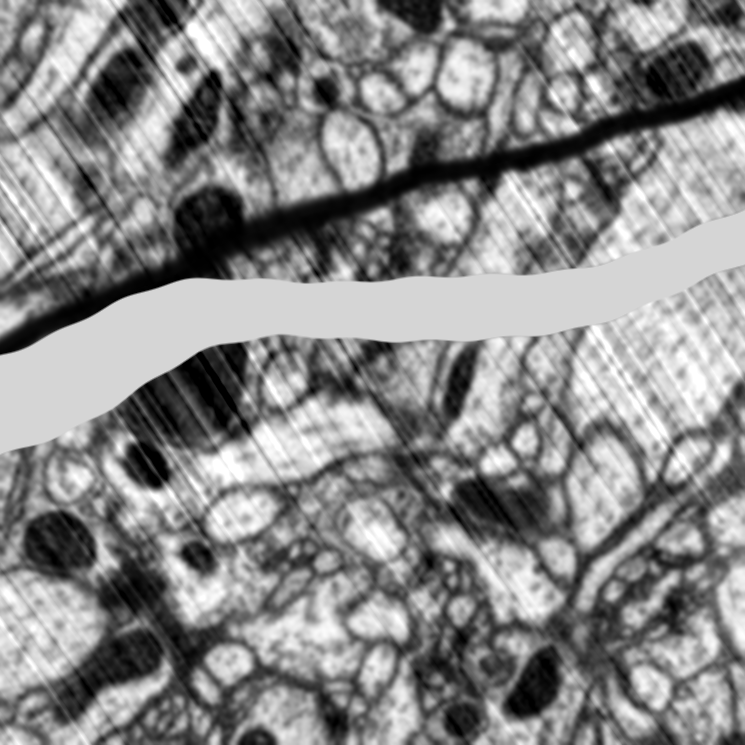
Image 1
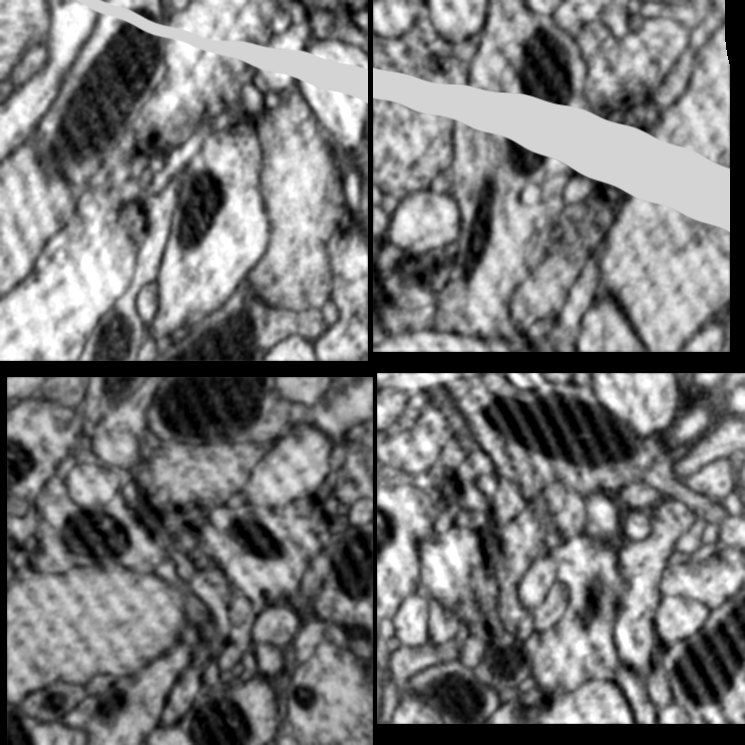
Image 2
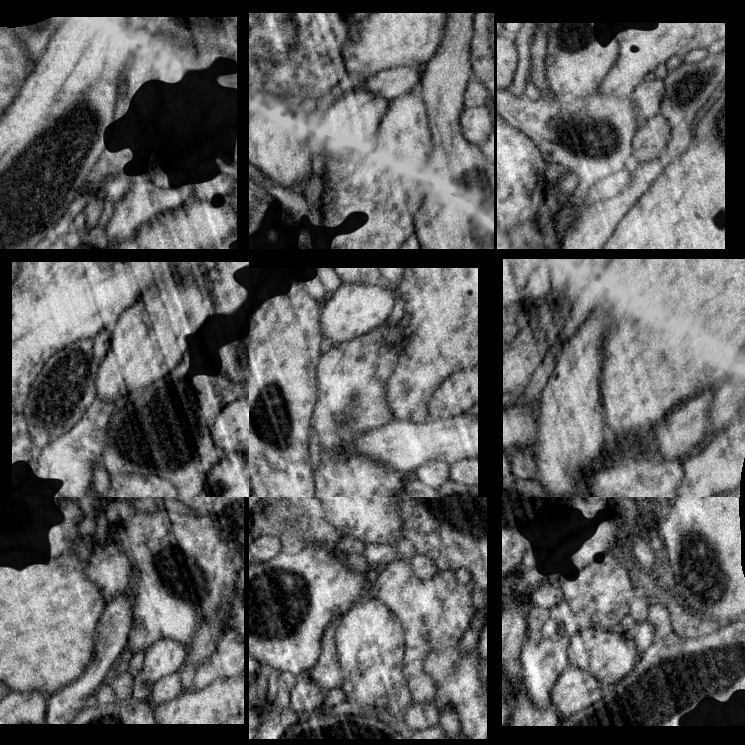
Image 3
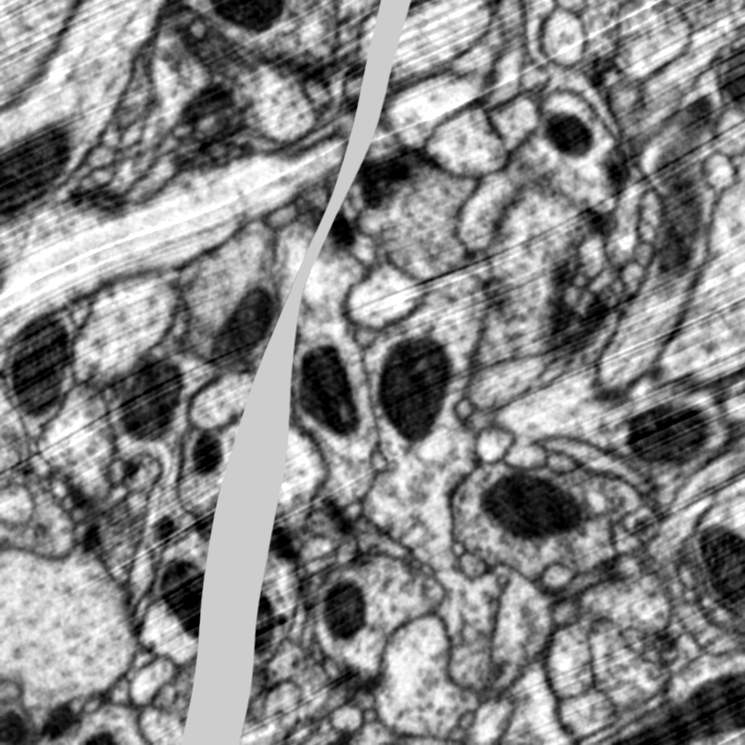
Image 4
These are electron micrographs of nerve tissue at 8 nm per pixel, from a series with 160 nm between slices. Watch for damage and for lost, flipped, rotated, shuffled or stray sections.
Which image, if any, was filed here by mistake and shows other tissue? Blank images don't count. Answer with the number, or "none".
none

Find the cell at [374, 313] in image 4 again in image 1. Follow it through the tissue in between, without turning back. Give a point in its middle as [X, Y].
[444, 219]

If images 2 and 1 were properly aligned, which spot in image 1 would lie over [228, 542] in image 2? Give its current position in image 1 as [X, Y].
[192, 570]

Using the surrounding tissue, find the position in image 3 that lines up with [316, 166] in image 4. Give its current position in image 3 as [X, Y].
[303, 189]

